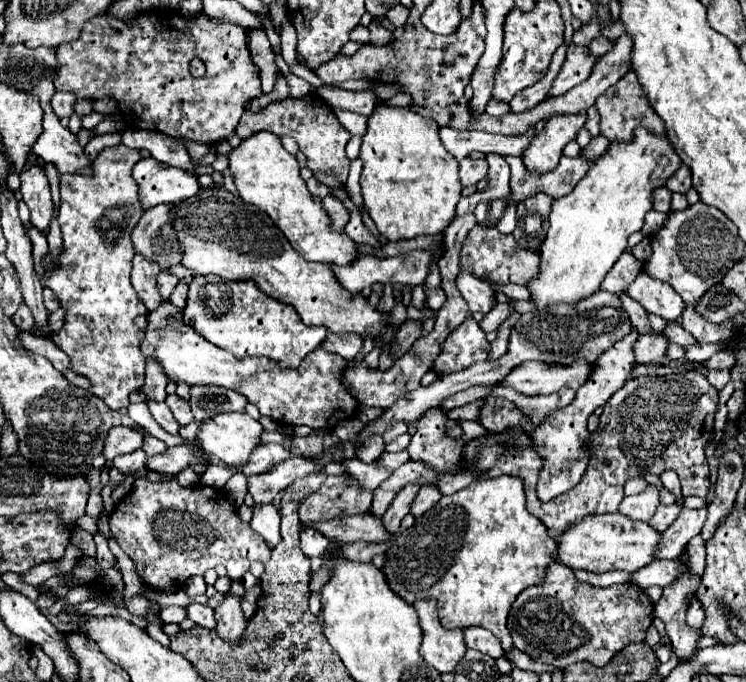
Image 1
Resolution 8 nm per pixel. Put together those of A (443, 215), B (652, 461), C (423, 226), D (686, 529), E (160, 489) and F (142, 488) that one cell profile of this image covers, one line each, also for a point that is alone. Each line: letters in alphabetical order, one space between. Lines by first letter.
A C
B
D
E F

